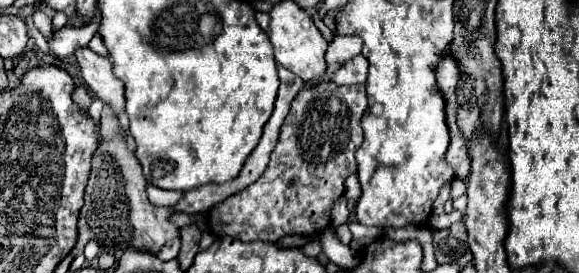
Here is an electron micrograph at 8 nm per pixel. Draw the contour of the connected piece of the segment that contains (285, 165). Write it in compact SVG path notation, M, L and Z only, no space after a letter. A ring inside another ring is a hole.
M320 83L316 87L304 87L292 101L290 113L282 123L280 139L270 155L270 163L258 181L228 197L224 203L208 211L210 231L214 237L232 237L238 241L268 241L276 243L284 235L318 235L330 225L330 209L334 201L344 193L344 181L350 173L356 173L356 149L362 145L364 133L360 119L366 113L366 87L360 85L336 85Z

